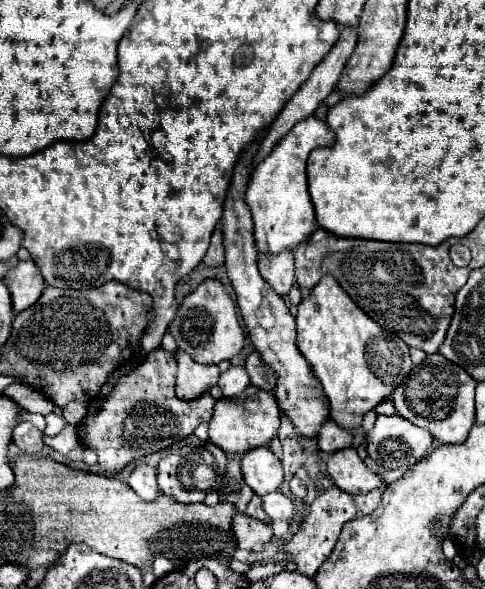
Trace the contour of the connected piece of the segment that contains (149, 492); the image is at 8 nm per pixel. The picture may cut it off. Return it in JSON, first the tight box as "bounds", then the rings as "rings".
{"bounds":[128,466,160,502],"rings":[[[138,466],[130,474],[128,484],[146,502],[156,500],[158,494],[160,494],[160,488],[158,488],[158,482],[156,482],[156,470],[152,466]]]}

